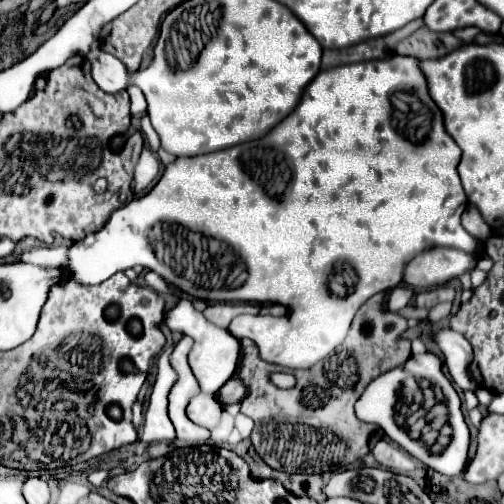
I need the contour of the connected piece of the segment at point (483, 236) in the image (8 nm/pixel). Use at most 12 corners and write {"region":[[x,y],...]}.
{"region":[[473,204],[461,222],[469,234],[483,242],[491,236],[489,224]]}

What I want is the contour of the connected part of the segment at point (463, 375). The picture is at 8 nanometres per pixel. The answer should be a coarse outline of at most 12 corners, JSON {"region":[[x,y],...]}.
{"region":[[439,330],[435,340],[461,390],[475,390],[469,376],[473,346],[455,330]]}

